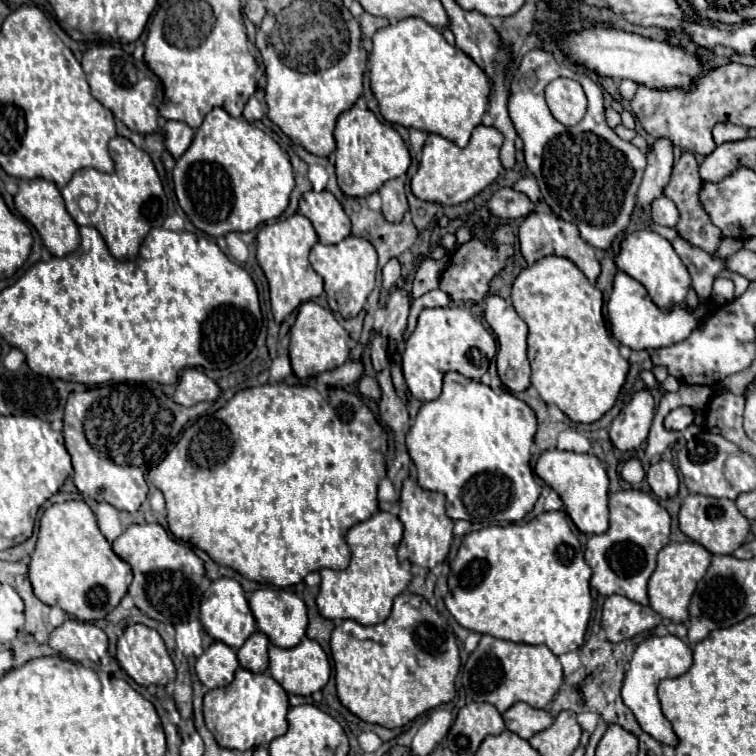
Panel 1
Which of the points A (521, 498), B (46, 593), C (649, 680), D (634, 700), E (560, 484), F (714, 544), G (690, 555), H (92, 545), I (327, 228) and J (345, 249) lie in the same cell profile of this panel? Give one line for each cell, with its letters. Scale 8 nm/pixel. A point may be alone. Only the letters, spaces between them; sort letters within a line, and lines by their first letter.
A
B H
C D
E
F
G
I
J

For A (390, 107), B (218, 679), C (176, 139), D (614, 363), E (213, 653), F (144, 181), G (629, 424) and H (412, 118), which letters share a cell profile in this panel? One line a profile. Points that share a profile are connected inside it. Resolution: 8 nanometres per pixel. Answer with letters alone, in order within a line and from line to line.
A H
B E
C
D
F
G

